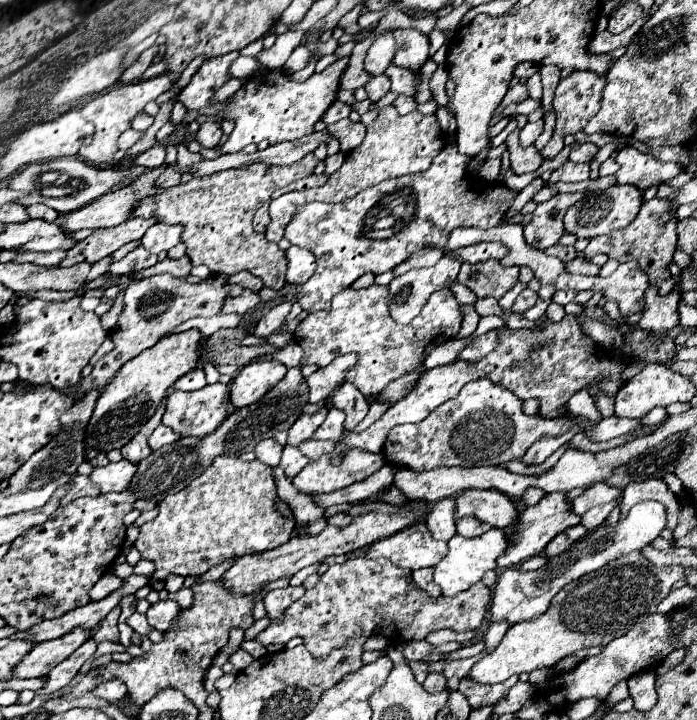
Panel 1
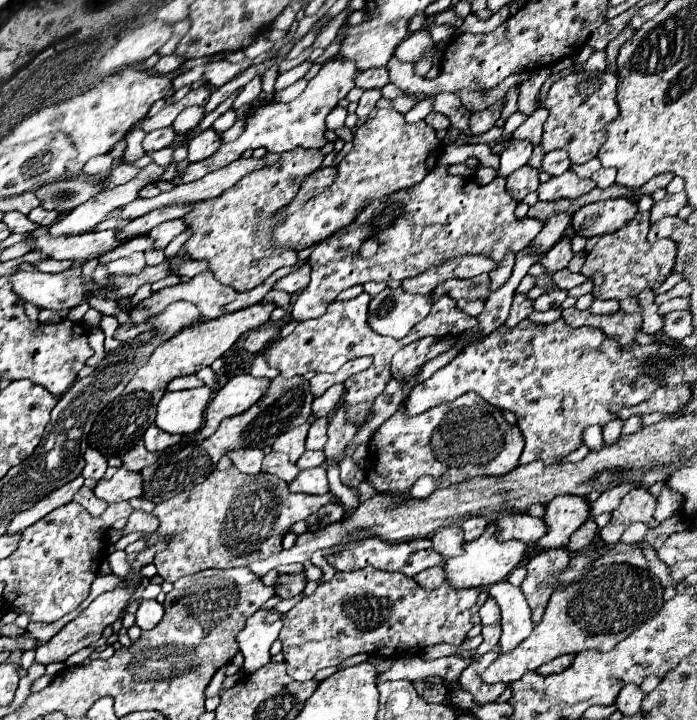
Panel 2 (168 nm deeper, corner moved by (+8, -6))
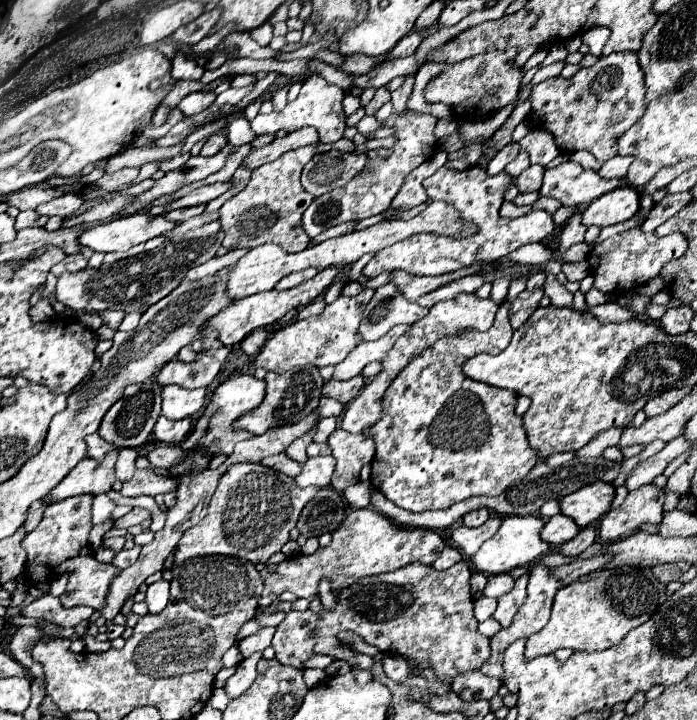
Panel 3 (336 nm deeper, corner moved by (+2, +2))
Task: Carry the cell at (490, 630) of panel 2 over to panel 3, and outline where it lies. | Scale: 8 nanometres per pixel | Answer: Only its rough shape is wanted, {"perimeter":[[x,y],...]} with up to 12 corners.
{"perimeter":[[528,573],[518,577],[512,591],[498,599],[494,619],[502,627],[512,623],[526,599]]}

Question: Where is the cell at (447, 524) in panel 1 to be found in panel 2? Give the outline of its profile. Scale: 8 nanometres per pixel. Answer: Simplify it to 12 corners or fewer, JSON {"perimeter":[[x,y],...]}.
{"perimeter":[[456,523],[430,537],[444,557],[462,553],[464,539]]}

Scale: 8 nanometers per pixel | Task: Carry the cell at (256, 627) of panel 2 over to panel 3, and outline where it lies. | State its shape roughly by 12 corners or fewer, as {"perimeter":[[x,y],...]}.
{"perimeter":[[260,653],[244,659],[226,681],[230,699],[246,693],[256,679]]}

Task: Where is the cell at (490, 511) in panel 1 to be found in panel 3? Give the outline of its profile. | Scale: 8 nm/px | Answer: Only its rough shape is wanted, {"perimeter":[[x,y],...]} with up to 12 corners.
{"perimeter":[[570,517],[546,519],[542,539],[554,547],[574,539],[582,527]]}

